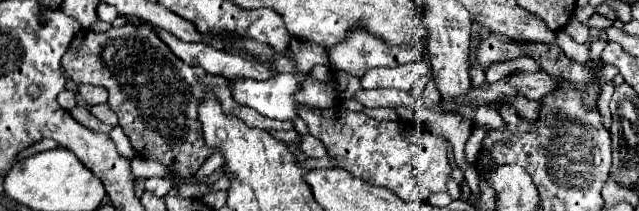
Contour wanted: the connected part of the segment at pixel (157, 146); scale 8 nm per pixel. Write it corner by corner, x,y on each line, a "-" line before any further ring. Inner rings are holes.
127,24
121,28
111,28
103,34
93,34
93,32
81,30
73,38
69,52
63,56
61,64
75,84
91,84
107,88
109,106
119,116
119,126
131,140
131,146
137,152
137,156
147,158
147,160
157,160
157,162
169,166
171,170
175,170
173,174
181,182
189,182
195,176
195,172
203,166
203,162
213,154
213,150
209,150
205,146
205,142
201,138
201,124
197,122
197,104
199,104
201,96
205,94
205,90
209,88
217,94
217,98
221,96
219,102
225,104
225,112
227,112
227,104
237,104
237,102
233,102
227,78
223,78
223,86
217,88
219,76
205,72
201,66
189,66
189,64
181,62
157,38
157,34
151,30
151,26

